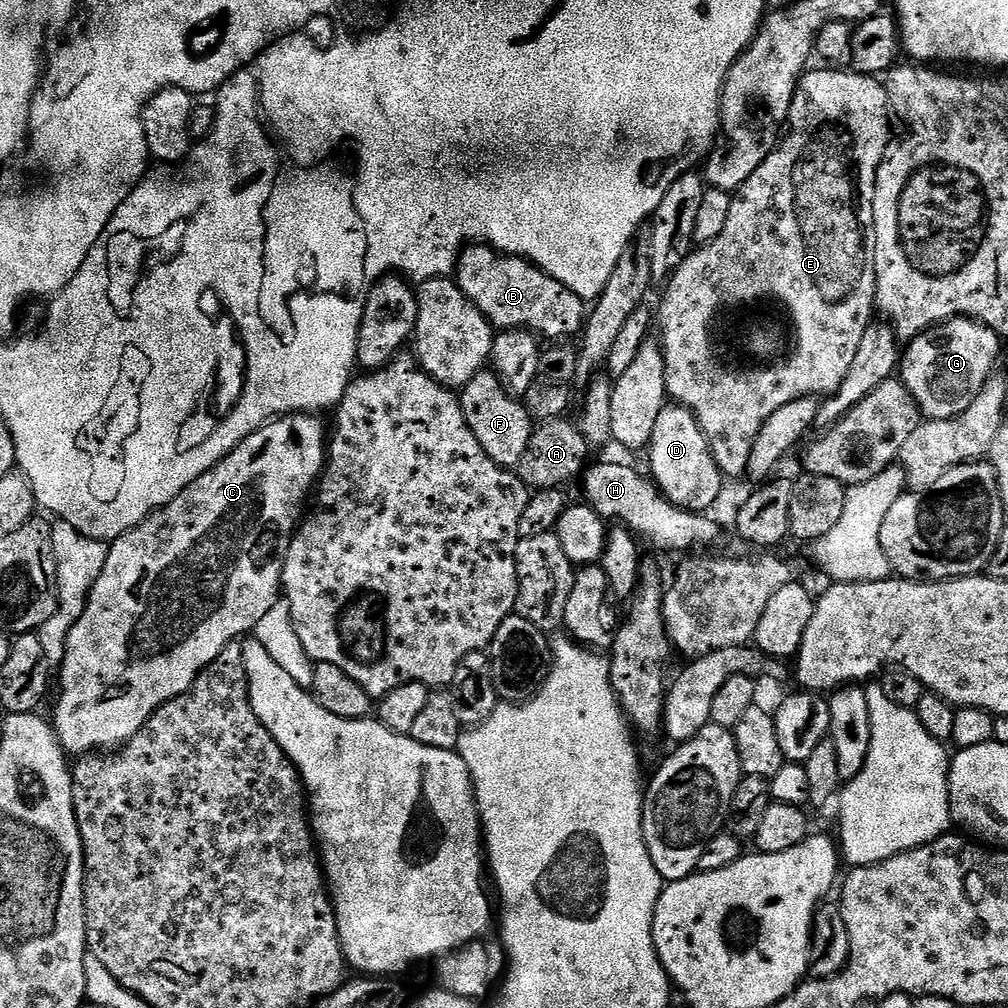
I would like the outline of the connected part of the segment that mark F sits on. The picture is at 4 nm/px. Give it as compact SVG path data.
M482 370L466 382L464 388L459 389L460 409L466 418L466 426L474 434L478 446L486 450L486 454L499 468L509 470L519 469L522 462L522 454L526 454L526 446L530 443L530 438L534 431L534 417L527 407L517 397L512 396L500 385L500 379L496 377L495 372L491 370Z

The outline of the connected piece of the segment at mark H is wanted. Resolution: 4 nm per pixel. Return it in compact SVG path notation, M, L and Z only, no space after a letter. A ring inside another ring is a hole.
M602 462L594 467L591 465L583 473L583 480L584 500L589 507L605 520L620 523L658 550L682 552L696 546L710 546L722 534L717 522L710 519L709 515L677 508L661 495L653 481L626 464Z

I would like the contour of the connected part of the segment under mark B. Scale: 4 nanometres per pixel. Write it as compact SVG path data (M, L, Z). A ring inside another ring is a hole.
M469 243L456 260L454 283L496 330L519 328L548 342L581 335L586 302L522 256L506 256L487 244ZM545 336L545 337L544 337Z

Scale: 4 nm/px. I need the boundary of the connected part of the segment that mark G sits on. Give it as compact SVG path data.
M957 318L954 320L946 320L940 327L930 328L927 332L923 332L921 336L907 341L906 347L903 349L898 365L898 378L910 390L910 394L914 398L914 402L919 406L921 413L930 420L949 420L958 414L962 414L966 410L966 406L970 406L974 402L974 398L978 398L978 394L982 390L982 386L987 382L989 376L993 375L996 364L996 355L1000 352L1001 337L996 335L994 330L990 330L984 324L979 324L977 320L967 318Z

